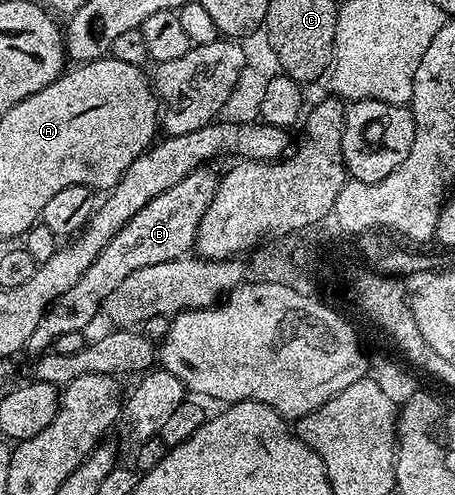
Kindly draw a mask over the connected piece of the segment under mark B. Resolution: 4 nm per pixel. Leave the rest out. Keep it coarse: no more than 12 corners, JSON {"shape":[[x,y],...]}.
{"shape":[[196,167],[107,241],[25,351],[84,332],[135,269],[186,258],[218,172]]}

